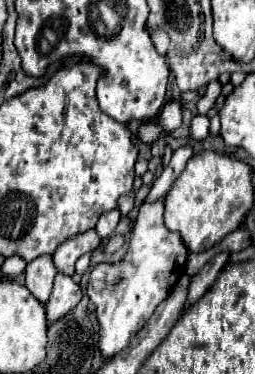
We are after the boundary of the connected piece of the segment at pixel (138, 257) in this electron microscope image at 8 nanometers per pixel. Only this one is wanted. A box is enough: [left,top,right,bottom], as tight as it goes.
[87,200,187,358]

